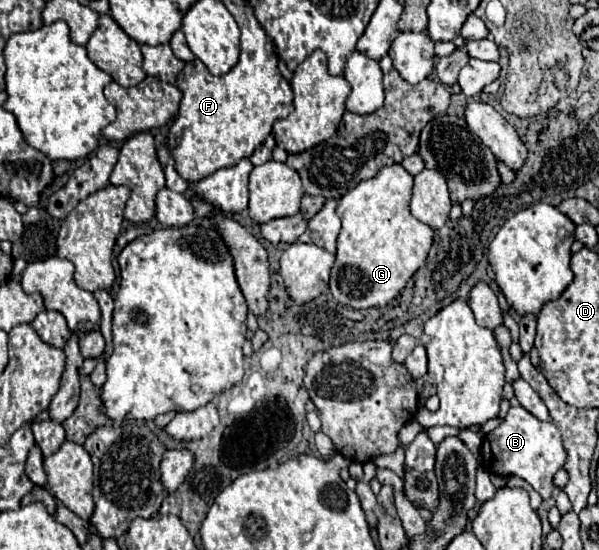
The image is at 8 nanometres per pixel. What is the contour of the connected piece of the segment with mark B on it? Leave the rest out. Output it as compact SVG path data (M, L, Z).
M520 405L510 407L504 421L494 431L484 435L482 467L490 473L522 477L532 485L534 491L540 493L544 501L550 499L552 477L564 465L564 461L566 461L566 451L562 447L556 425L550 421L540 421Z

